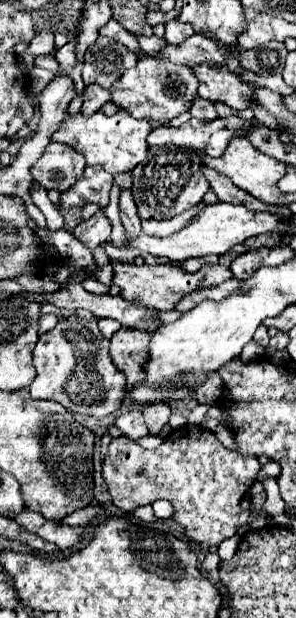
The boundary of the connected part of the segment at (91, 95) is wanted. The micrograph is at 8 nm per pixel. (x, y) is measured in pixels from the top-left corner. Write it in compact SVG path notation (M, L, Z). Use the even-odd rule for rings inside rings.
M87 85L85 91L83 91L83 107L81 107L81 111L85 115L91 115L93 111L99 111L107 101L109 101L109 89Z

